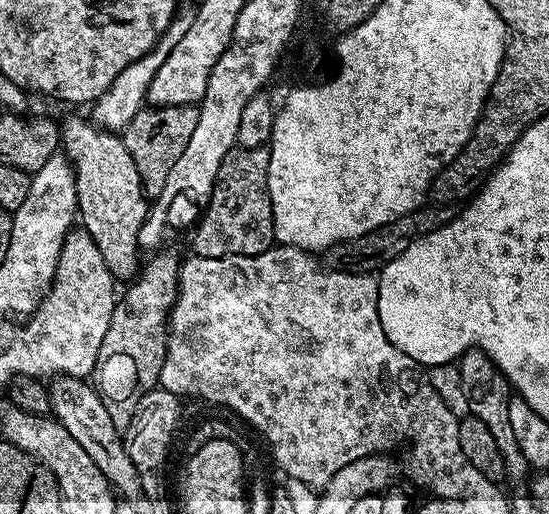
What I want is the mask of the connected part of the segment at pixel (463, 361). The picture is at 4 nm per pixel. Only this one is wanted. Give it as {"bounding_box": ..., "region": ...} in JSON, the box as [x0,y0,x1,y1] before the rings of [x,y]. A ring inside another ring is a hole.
{"bounding_box":[457,349,531,483],"region":[[[472,349],[459,356],[457,366],[461,373],[461,389],[465,392],[465,401],[469,401],[470,415],[477,417],[489,428],[489,433],[496,439],[497,449],[505,461],[506,480],[519,483],[531,473],[525,455],[521,453],[510,425],[509,401],[513,397],[512,388],[507,379],[499,371],[499,367],[481,350]]]}

